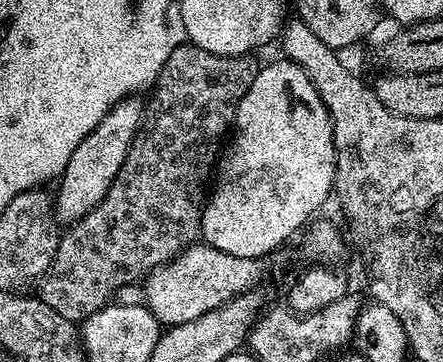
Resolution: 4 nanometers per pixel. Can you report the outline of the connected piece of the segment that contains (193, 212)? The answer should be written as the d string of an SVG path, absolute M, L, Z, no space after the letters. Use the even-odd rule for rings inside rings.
M183 45L176 48L172 53L172 57L168 57L168 61L164 61L164 65L158 70L158 79L152 88L154 96L151 97L150 103L148 99L148 102L145 104L142 125L139 127L136 137L128 149L128 157L124 157L124 165L120 169L116 181L112 181L104 201L100 201L100 205L96 205L96 209L92 209L84 218L73 224L67 230L70 231L67 235L65 232L61 236L55 257L51 261L51 267L40 280L40 286L42 286L40 298L52 309L56 309L56 313L60 313L60 317L71 321L87 319L92 313L96 313L102 307L107 306L115 298L113 295L121 287L126 287L129 283L136 282L137 279L139 281L145 280L151 271L154 271L157 267L164 266L165 263L181 254L183 250L199 242L202 234L202 211L208 198L208 184L211 182L212 172L215 170L220 158L218 146L221 145L222 138L224 138L224 143L228 132L233 128L234 118L238 112L240 101L244 97L244 93L248 93L248 89L254 80L256 63L253 63L252 60L253 58L244 55L217 55L216 53L208 53L204 49L193 45Z

